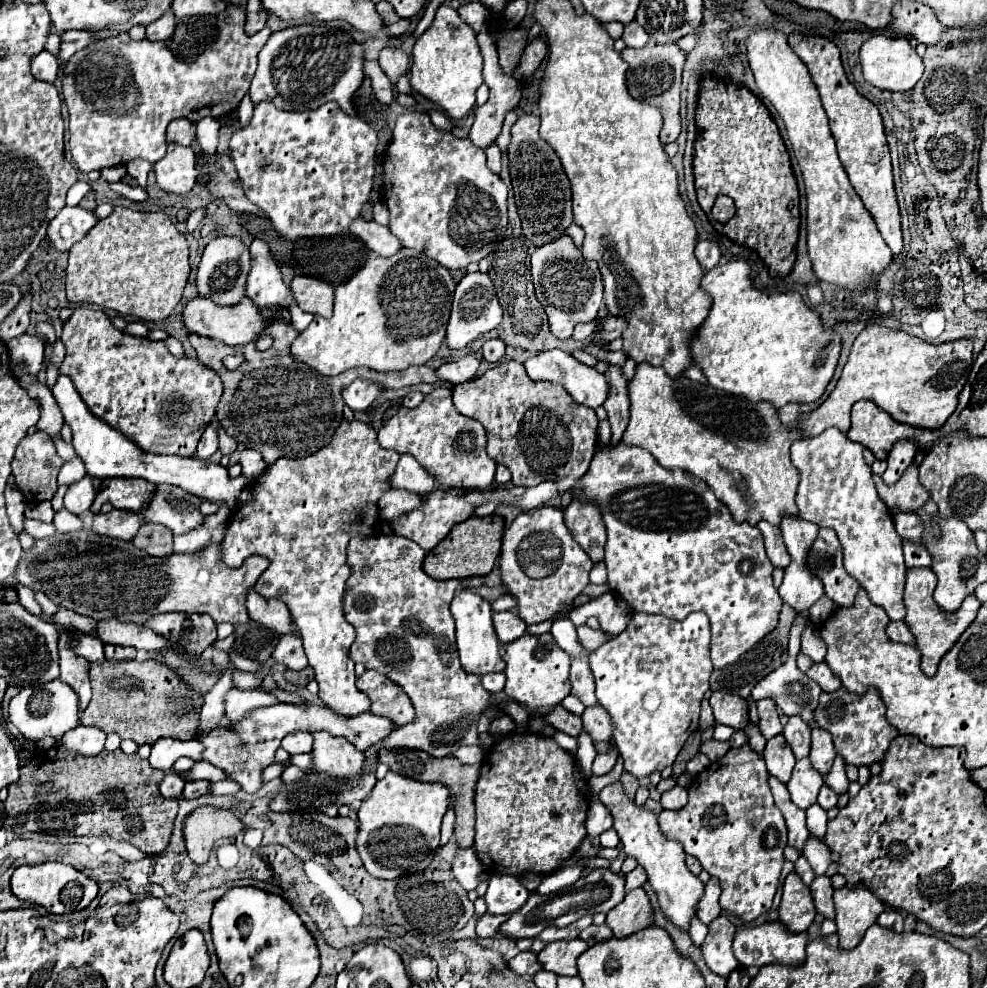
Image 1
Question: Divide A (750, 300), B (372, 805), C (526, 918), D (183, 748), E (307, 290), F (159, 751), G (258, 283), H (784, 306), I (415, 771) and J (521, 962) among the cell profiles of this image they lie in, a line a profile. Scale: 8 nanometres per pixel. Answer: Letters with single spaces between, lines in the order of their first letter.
A H
B
C
D F
E
G
I
J

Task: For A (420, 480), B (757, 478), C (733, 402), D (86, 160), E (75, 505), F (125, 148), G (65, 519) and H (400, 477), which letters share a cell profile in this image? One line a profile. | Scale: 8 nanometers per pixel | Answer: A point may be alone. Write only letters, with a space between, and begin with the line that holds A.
A H
B C
D F
E
G

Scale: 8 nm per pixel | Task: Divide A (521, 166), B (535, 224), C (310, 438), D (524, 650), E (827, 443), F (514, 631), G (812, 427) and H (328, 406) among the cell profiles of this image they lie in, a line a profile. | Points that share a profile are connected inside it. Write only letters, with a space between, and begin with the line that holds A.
A B
C H
D
E
F
G

